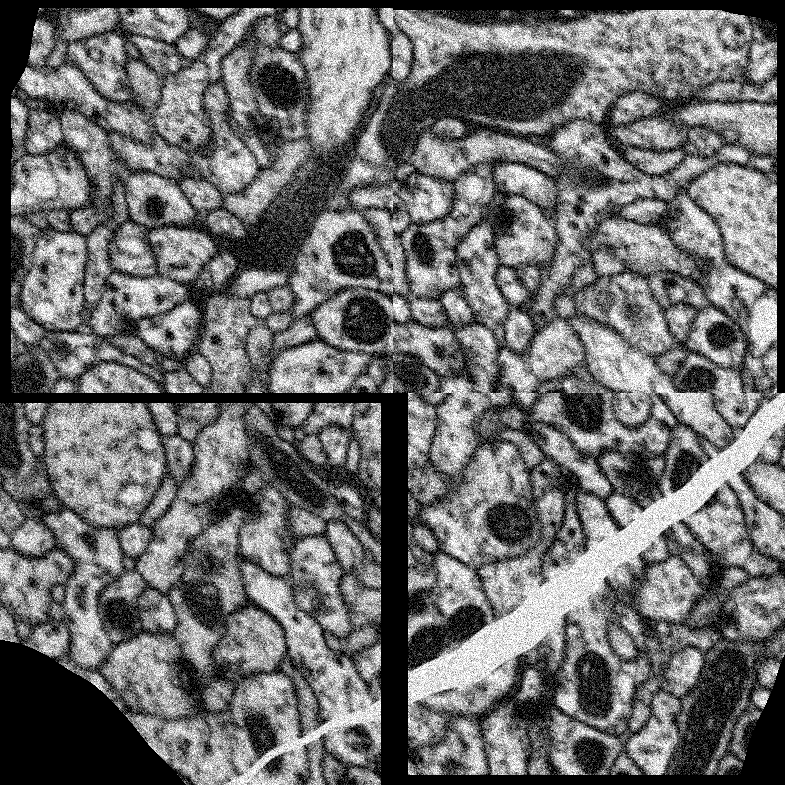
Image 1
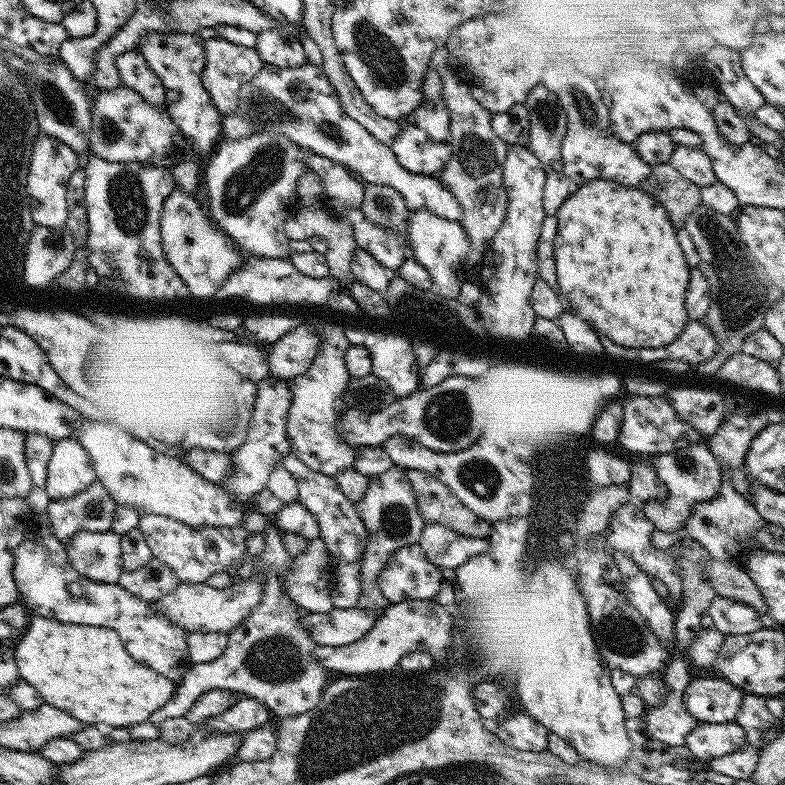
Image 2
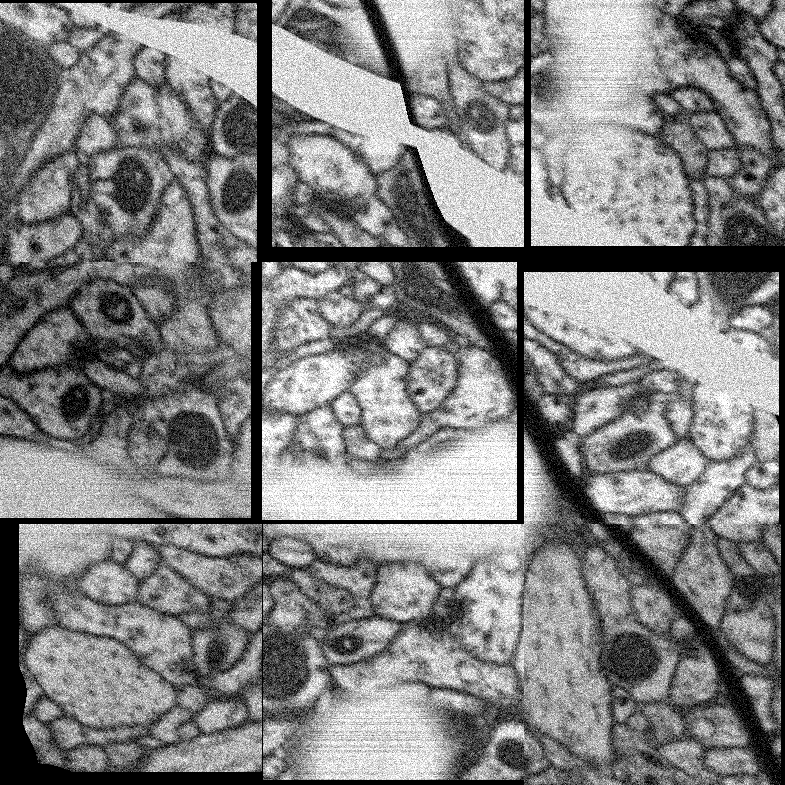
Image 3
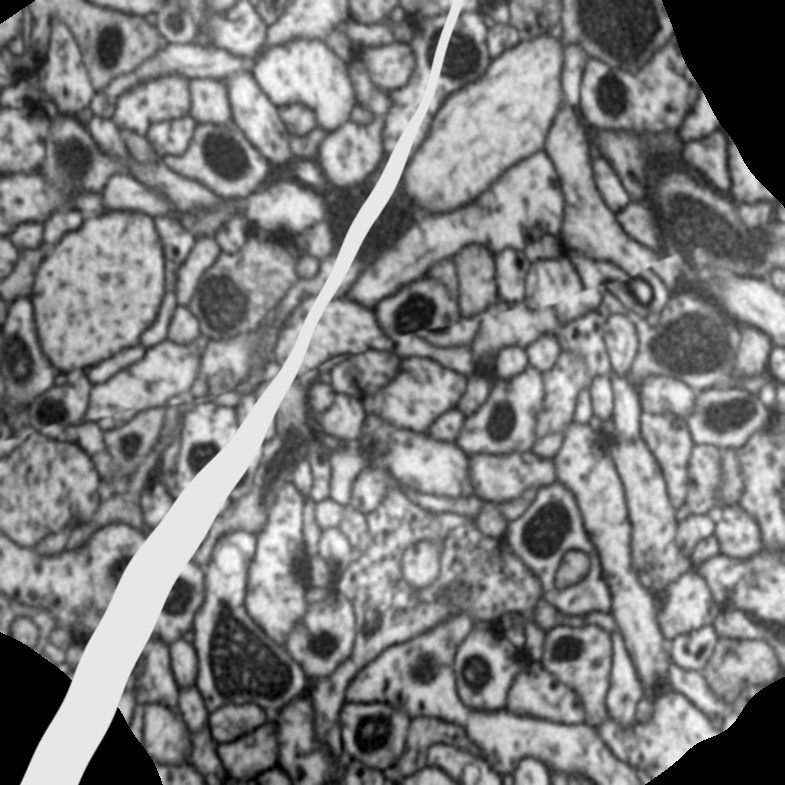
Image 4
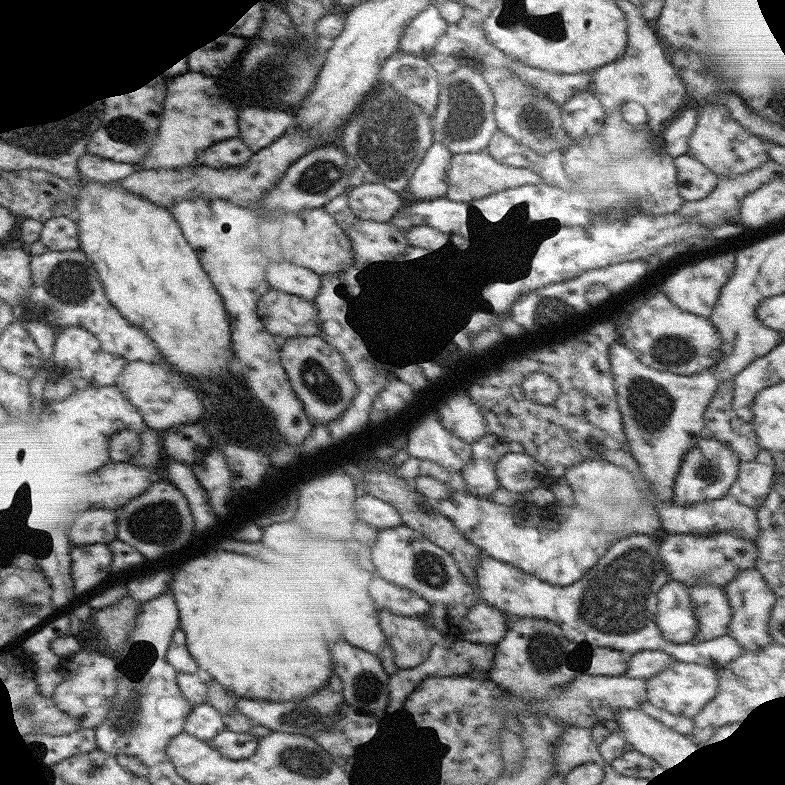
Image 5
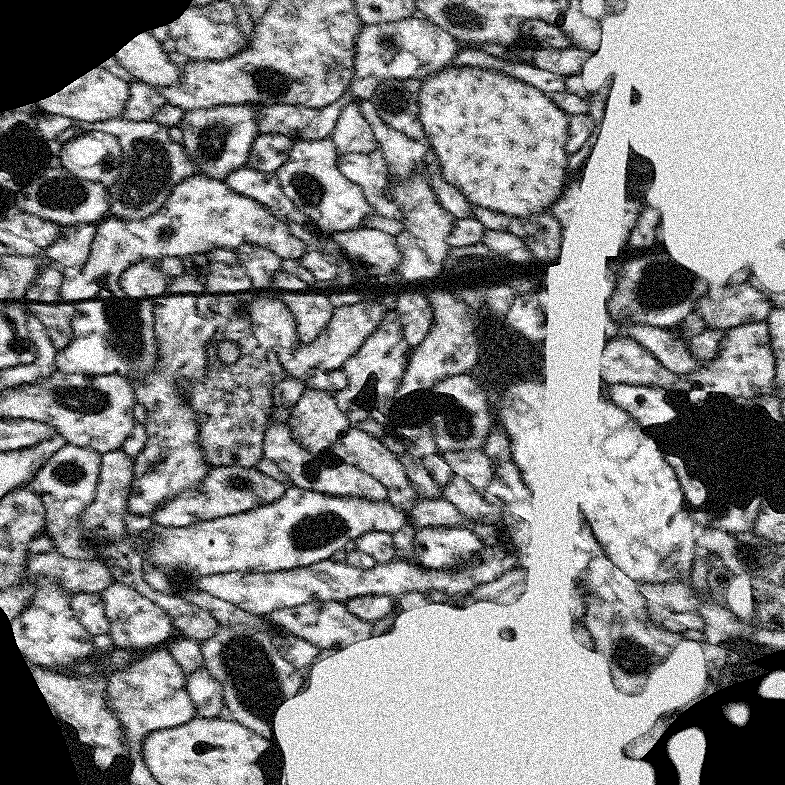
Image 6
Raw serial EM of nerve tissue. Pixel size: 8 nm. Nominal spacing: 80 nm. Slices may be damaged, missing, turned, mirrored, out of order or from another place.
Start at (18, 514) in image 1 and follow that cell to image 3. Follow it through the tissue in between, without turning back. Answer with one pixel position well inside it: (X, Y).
(710, 129)

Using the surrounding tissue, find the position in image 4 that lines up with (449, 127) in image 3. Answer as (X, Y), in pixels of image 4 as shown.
(155, 469)

